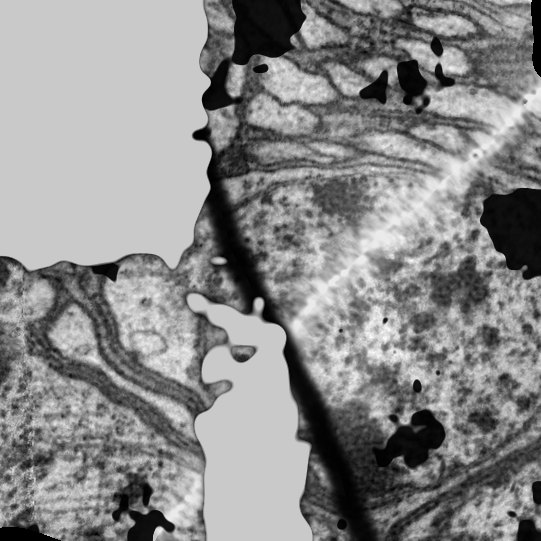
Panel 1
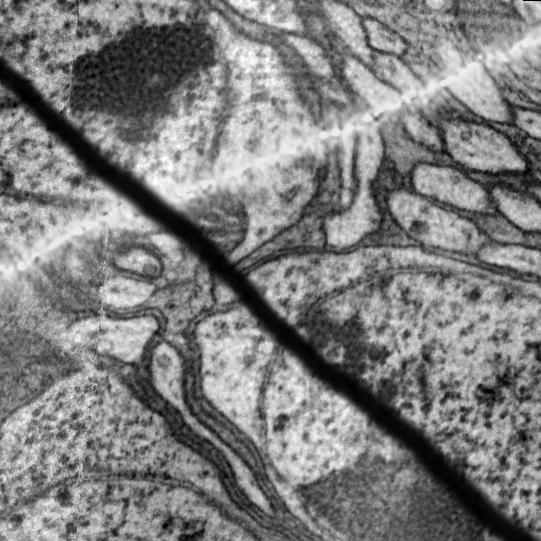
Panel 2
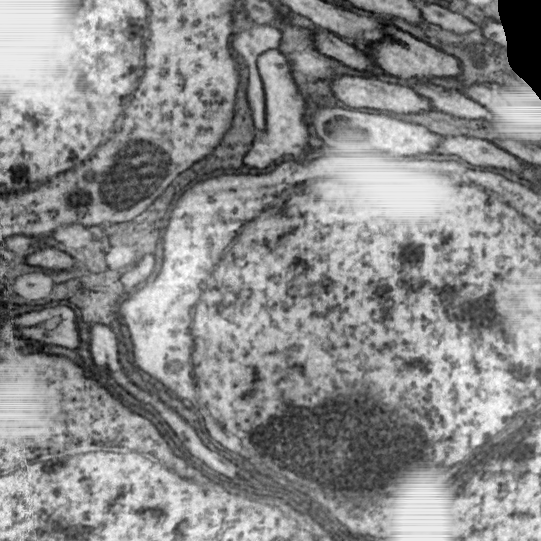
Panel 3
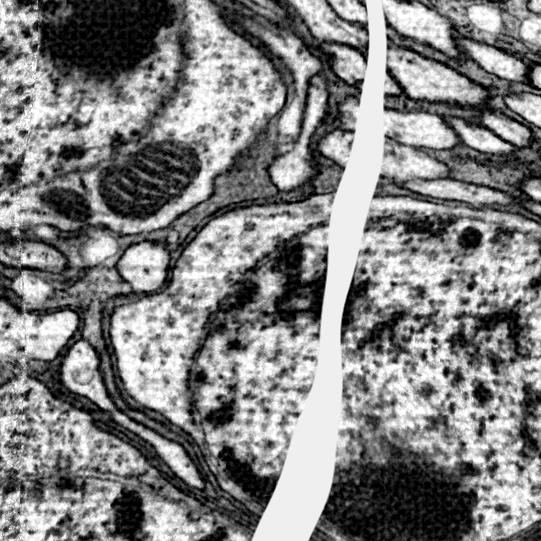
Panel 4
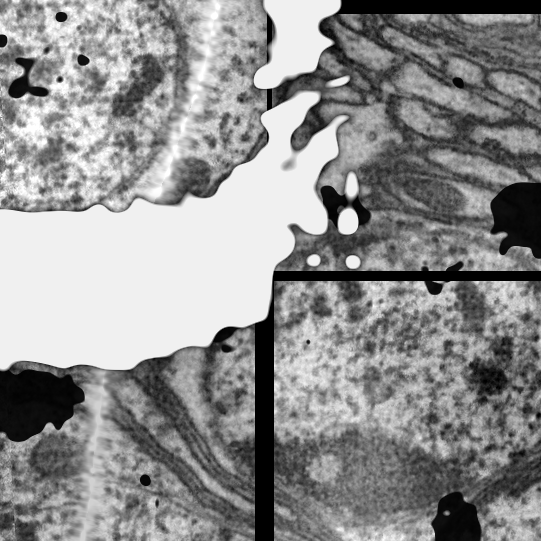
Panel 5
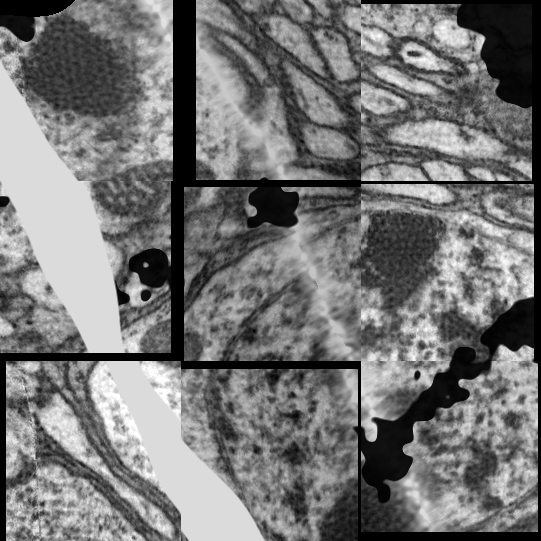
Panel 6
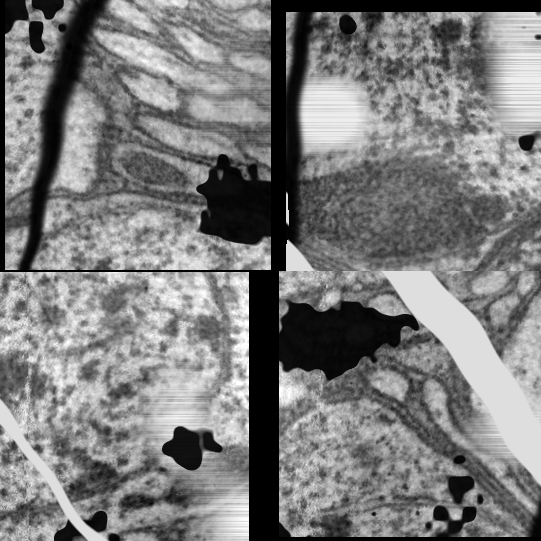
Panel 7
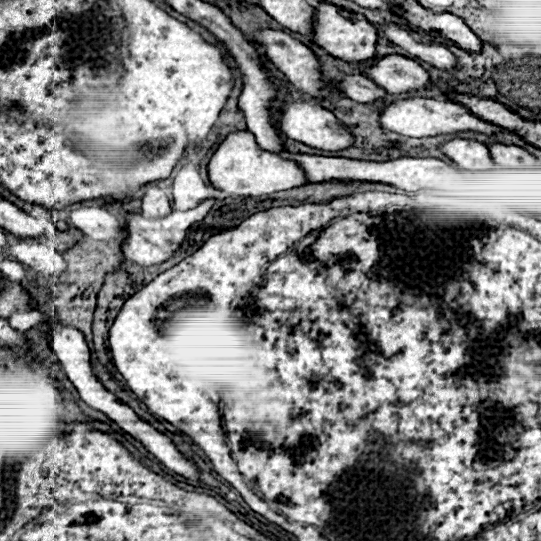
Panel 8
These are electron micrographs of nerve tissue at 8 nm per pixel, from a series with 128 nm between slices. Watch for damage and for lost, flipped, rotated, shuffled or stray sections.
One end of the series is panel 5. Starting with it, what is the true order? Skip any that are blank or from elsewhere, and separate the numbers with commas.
5, 7, 3, 2, 4, 1, 6, 8

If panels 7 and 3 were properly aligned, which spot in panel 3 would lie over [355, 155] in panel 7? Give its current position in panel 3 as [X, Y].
[321, 385]

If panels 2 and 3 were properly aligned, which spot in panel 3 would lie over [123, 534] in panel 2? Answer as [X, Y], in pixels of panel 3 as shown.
[78, 510]

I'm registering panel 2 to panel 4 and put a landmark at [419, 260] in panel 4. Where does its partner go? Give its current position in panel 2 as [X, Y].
[425, 314]

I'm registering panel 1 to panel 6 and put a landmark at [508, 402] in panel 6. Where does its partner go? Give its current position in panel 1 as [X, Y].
[467, 363]

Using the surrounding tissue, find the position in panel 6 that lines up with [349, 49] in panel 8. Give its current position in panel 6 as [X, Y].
[322, 61]

